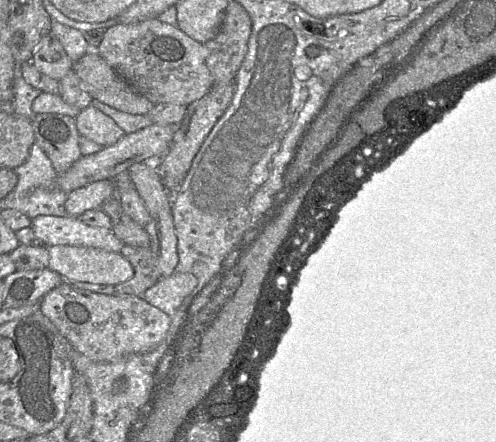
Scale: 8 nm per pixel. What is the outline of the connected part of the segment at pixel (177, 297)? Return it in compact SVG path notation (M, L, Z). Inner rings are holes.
M174 271L145 290L142 299L172 316L196 285L197 279L194 275Z

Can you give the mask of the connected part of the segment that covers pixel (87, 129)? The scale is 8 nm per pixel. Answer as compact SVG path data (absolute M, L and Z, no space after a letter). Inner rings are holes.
M89 104L75 117L79 134L102 147L119 141L124 131L109 116Z

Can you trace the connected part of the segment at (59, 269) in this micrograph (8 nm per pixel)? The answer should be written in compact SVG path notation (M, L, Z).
M54 245L47 246L49 251L48 268L60 274L67 282L89 282L95 284L118 285L132 278L133 267L120 252L100 248Z

